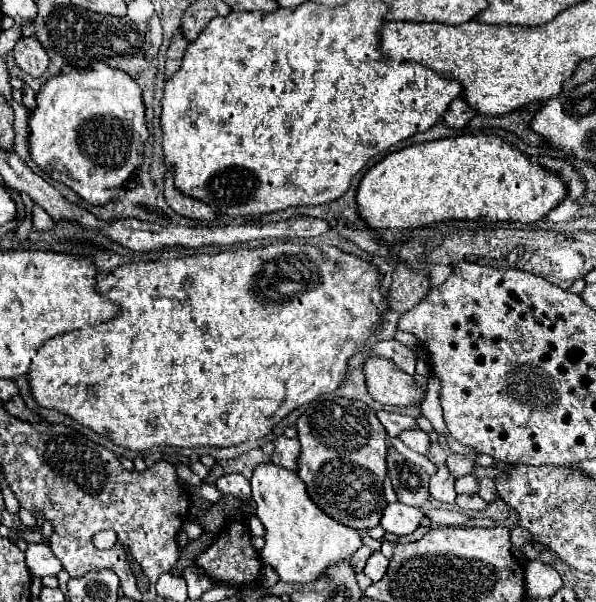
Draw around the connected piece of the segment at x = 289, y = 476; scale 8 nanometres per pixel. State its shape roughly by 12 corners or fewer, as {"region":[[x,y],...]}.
{"region":[[296,472],[252,474],[264,564],[316,582],[350,560],[360,534],[310,502]]}

